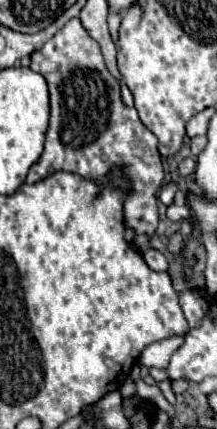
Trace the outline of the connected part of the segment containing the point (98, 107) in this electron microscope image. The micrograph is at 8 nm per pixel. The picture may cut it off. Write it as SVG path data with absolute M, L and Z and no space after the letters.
M80 19L68 21L48 43L44 43L42 49L32 53L34 65L30 65L36 73L40 73L50 91L50 127L46 133L46 145L40 159L32 165L28 171L26 183L36 183L38 179L44 179L50 173L56 171L70 171L78 173L84 179L90 181L106 181L108 171L114 165L126 167L126 177L132 183L132 193L128 195L124 203L126 213L126 225L132 227L138 237L134 239L134 245L144 251L148 249L150 237L154 235L158 227L158 207L156 207L156 193L164 181L164 167L158 153L158 139L152 131L148 131L142 121L136 115L134 107L126 107L120 95L120 83L116 77L112 77L104 65L104 57L100 51L100 45L86 33L86 29L80 25Z

